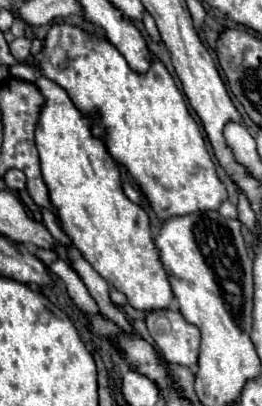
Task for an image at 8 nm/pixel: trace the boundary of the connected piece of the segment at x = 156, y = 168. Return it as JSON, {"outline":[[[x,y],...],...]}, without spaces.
{"outline":[[[56,23],[50,27],[44,49],[40,55],[36,55],[36,63],[42,69],[40,73],[58,83],[62,89],[68,91],[72,103],[82,111],[84,117],[92,119],[98,117],[92,123],[92,135],[102,139],[112,159],[128,169],[140,191],[146,195],[150,207],[158,215],[158,219],[178,217],[178,215],[190,215],[196,211],[208,211],[218,209],[222,201],[228,199],[224,183],[216,175],[216,167],[210,159],[210,153],[206,151],[204,137],[188,113],[188,107],[184,103],[184,97],[176,89],[170,73],[166,67],[156,61],[148,73],[138,75],[134,73],[126,59],[120,55],[120,51],[108,43],[106,39],[90,37],[84,31],[80,31],[74,25]]]}

